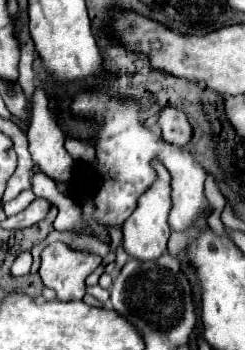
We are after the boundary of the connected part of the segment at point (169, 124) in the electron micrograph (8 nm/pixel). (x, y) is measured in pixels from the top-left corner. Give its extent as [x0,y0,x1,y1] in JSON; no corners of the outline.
[157,108,193,146]

